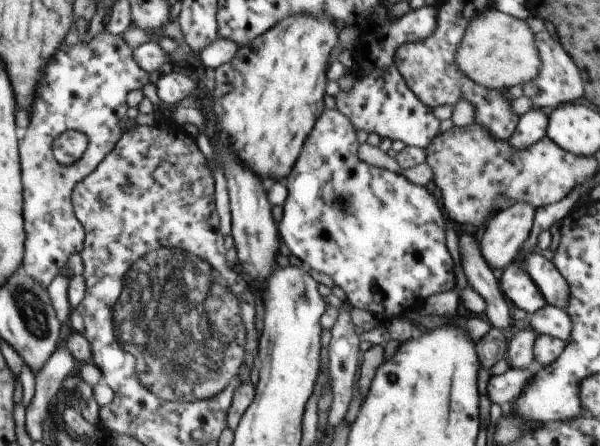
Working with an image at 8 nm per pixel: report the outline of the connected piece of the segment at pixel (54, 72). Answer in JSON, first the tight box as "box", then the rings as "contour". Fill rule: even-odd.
{"box":[20,29,150,288],"contour":[[[106,29],[96,34],[88,44],[81,40],[75,46],[60,44],[58,52],[44,66],[44,74],[36,84],[36,96],[32,102],[32,118],[29,118],[28,130],[20,142],[20,166],[22,166],[22,196],[24,204],[22,214],[26,242],[24,242],[24,258],[22,266],[30,278],[40,282],[42,288],[48,288],[56,276],[68,272],[67,262],[72,254],[80,254],[84,250],[85,230],[76,218],[73,209],[72,193],[76,185],[96,170],[106,155],[116,146],[124,130],[120,122],[127,118],[126,94],[131,90],[142,90],[150,81],[150,75],[142,70],[132,54],[132,48],[124,42],[122,36],[108,34]],[[67,130],[82,132],[88,136],[88,148],[78,162],[72,166],[64,166],[54,158],[54,138]]]}

